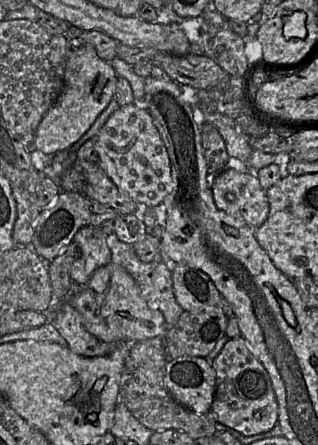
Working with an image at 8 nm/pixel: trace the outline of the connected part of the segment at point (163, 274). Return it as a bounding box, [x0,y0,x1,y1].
[107,234,184,329]

